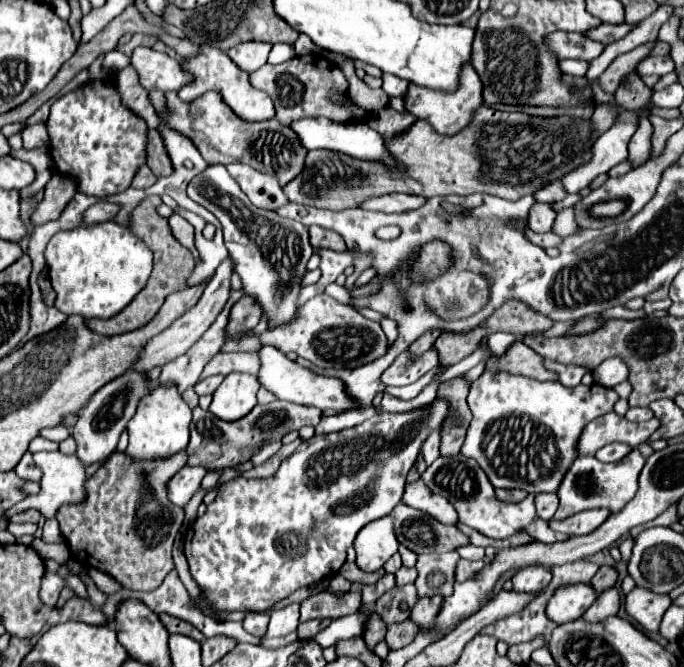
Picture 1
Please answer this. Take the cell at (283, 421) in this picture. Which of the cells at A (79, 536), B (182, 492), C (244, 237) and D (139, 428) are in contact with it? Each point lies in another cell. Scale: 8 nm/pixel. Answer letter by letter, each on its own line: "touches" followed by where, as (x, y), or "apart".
A: touches (187, 455)
B: touches (198, 465)
C: apart
D: touches (188, 429)

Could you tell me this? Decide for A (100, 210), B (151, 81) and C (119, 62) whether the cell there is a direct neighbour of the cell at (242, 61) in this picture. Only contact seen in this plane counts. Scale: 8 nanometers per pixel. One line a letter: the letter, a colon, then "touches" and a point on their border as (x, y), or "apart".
A: apart
B: apart
C: apart

